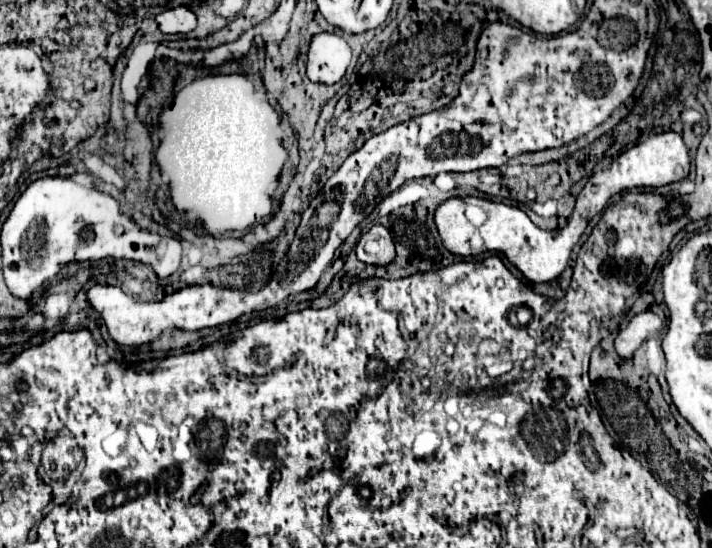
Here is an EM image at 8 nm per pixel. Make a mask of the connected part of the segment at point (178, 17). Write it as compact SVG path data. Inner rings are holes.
M175 7L175 9L167 9L163 13L159 13L155 17L161 33L169 33L169 35L175 35L175 33L189 33L195 29L197 25L197 19L195 19L195 13L189 9L189 7Z

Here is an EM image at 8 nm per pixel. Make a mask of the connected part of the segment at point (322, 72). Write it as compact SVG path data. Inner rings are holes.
M319 33L311 41L307 75L315 83L333 85L343 79L351 61L351 47L343 35Z

